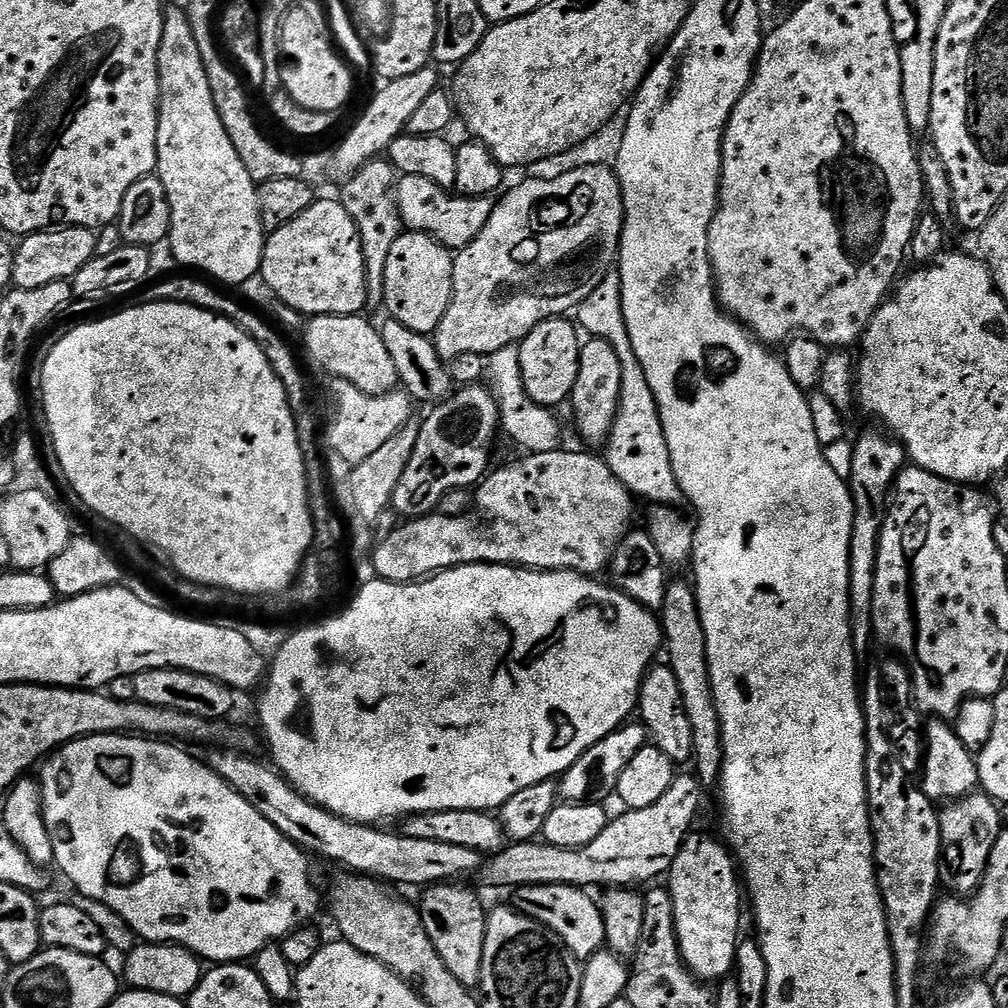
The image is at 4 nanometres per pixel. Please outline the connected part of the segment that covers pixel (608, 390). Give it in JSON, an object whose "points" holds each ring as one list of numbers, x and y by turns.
{"points":[[588,338,580,345,578,378,570,397,572,416,576,419,576,428,588,444,604,446,608,442,614,426,616,412,619,410,619,390,622,386,621,363,614,349,606,341]]}

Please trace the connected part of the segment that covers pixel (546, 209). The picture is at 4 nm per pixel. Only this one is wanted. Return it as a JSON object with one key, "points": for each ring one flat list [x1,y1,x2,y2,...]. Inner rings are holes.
{"points":[[584,164,581,168,572,168,569,172,562,173,561,176,550,177,549,180,524,180,521,184,514,185,508,193,506,192,499,197,501,200,497,199,493,203,490,218,486,222,486,226,482,226,482,234,478,234,478,238,474,238,474,242,470,242,465,248,461,248,455,253,452,262,450,306,434,333,436,353,445,362,462,354,476,354,487,358,493,352,519,345,520,341,528,337,530,330,534,330,534,326,547,320,563,317,577,309,580,303,588,298,593,293,594,288,602,282,602,278,608,270,617,263,620,235,624,229,624,199,622,198,620,182,616,179,615,171,611,167,603,168,600,164]]}

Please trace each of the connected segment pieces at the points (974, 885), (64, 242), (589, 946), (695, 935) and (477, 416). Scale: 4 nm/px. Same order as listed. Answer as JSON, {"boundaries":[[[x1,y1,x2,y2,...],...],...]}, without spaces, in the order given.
{"boundaries":[[[973,794,971,796,964,796,960,800,954,800,948,803,945,803,943,807,939,809,940,813,940,859,942,861,940,865,940,882,941,885,946,889,949,888,949,893,955,894,960,898,968,898,975,893,976,889,979,888,980,883,984,878,984,871,988,868,988,863,990,862,990,854,994,850,994,842,998,842,998,834,1002,830,1002,824,1000,824,1000,812,1001,809,998,807,995,800,990,796,985,796,983,794]],[[56,226,51,230,33,232,19,241,12,257,12,284,18,288,34,290,38,286,46,286,59,280,71,281,86,262,97,255,97,233,91,228,75,226]],[[531,884,525,888,515,889,514,907,523,916,534,918,545,924,582,962,587,962,595,952,605,947,606,926,602,922,600,905,591,900,589,893,582,888,565,884]],[[690,834,678,850,678,858,674,858,672,868,666,874,666,887,674,902,674,926,684,964,697,980,719,982,736,967,736,945,742,939,740,933,742,884,738,879,738,868,731,851,719,839,716,841,712,836,696,835]],[[474,383,453,391,447,400,441,400,428,417,423,417,418,434,418,446,414,446,414,454,410,454,410,462,406,466,406,474,398,481,398,490,394,490,392,508,401,512,401,517,415,518,427,516,439,505,440,499,453,488,471,489,479,485,489,471,488,459,492,456,492,443,496,440,496,432,501,431,500,411,491,391,483,383]]]}

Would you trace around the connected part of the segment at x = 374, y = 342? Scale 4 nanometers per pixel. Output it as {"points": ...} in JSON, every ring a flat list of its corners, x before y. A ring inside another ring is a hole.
{"points":[[363,315,354,316,313,316,307,321,308,329,304,332,304,344,308,347,308,356,320,368,325,368,332,376,340,376,343,383,358,386,371,396,385,396,400,384,398,370,394,370,394,362,390,359,390,353,386,350,386,342,382,342,380,329,374,323,363,320]]}

